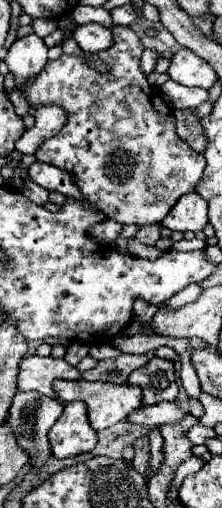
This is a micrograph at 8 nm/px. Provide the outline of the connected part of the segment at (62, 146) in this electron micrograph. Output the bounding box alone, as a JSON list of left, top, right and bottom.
[24,25,204,225]

